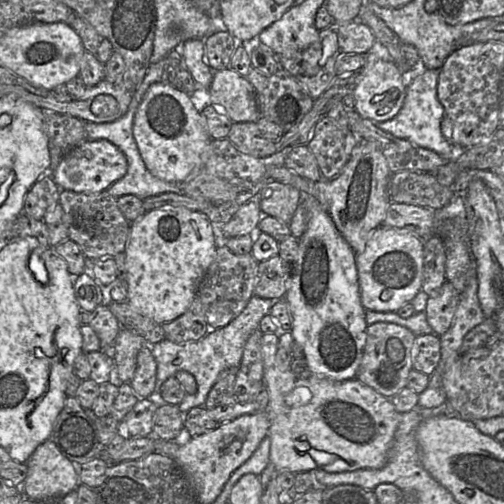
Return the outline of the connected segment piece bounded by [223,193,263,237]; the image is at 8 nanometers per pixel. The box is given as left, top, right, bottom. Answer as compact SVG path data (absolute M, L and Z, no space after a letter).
M258 193L241 205L231 219L224 224L223 233L225 237L248 235L254 229L258 229L258 223L262 216L260 195Z

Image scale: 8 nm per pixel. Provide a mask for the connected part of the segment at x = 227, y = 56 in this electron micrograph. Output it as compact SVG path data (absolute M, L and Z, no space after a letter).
M218 30L204 39L205 57L214 71L230 68L230 60L238 41L226 30Z

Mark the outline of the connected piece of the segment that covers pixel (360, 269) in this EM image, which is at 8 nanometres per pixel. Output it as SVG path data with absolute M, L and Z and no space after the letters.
M380 226L371 234L364 250L356 253L355 262L363 307L375 312L396 312L402 306L411 302L422 288L424 241L413 233Z

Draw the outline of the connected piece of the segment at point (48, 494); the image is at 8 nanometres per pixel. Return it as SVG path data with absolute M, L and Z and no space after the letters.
M49 438L32 453L21 490L33 501L60 498L80 484L75 464L66 458Z

